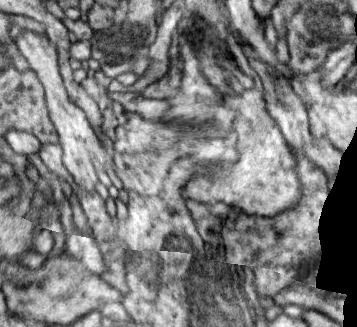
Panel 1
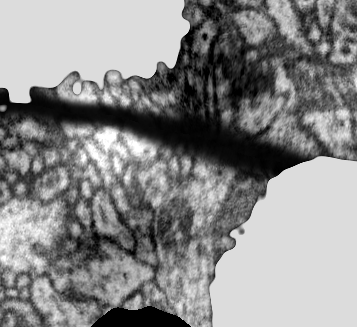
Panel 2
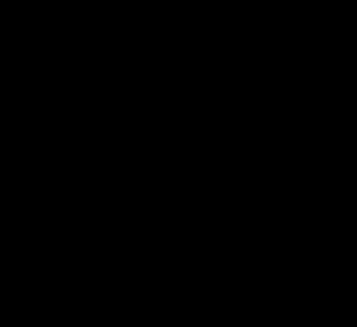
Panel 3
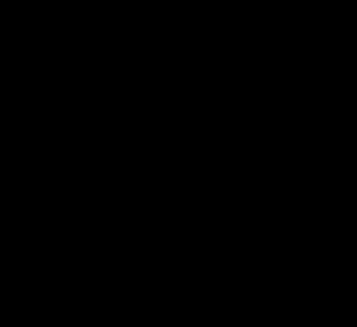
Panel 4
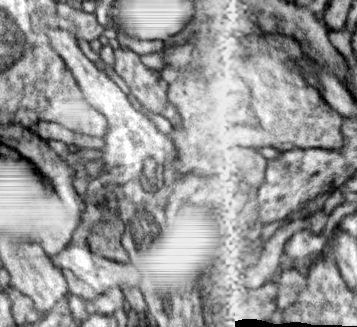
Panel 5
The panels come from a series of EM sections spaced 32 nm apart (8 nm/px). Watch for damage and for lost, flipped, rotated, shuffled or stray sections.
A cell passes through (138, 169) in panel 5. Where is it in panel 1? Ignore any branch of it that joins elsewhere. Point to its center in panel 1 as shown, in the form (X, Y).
(82, 148)

